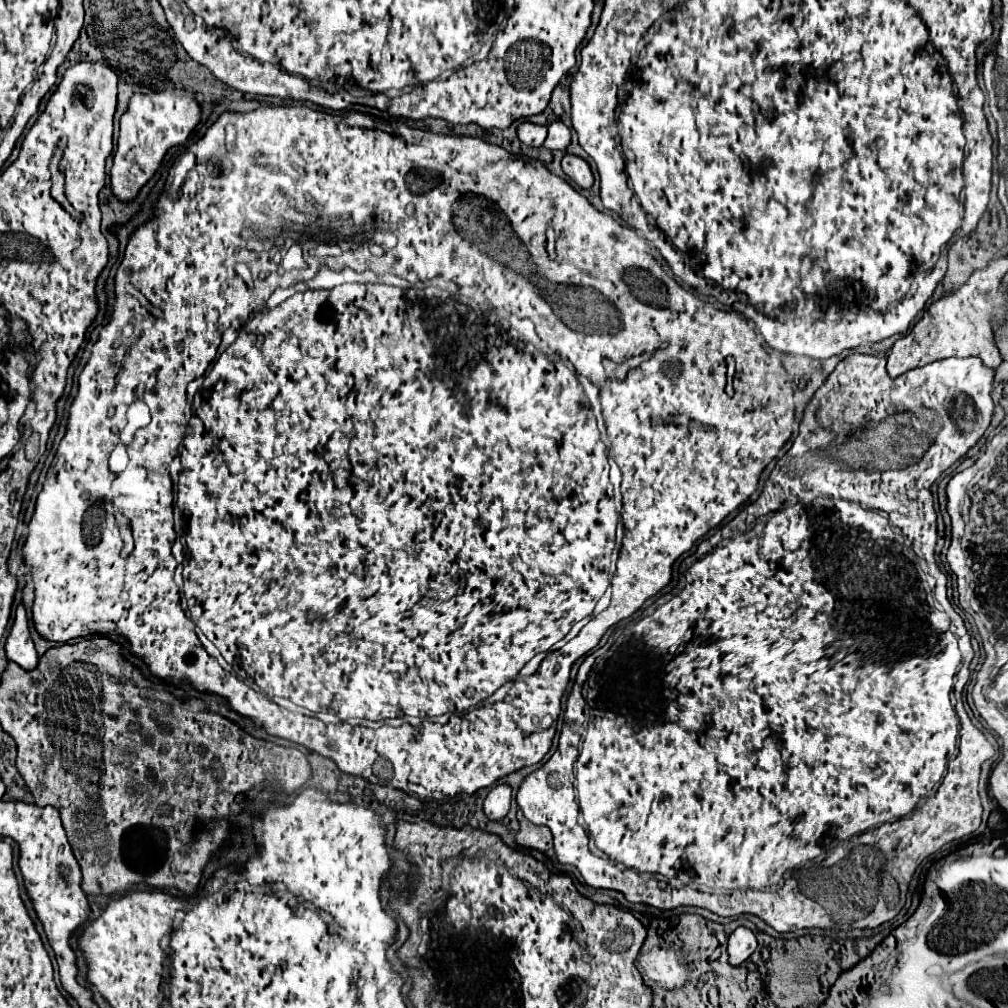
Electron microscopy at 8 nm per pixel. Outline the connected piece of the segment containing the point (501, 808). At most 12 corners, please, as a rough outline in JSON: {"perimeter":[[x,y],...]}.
{"perimeter":[[495,785],[483,811],[491,821],[509,813],[511,787]]}

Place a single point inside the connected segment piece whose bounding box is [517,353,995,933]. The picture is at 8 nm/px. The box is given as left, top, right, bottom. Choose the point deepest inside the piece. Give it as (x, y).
(814, 712)

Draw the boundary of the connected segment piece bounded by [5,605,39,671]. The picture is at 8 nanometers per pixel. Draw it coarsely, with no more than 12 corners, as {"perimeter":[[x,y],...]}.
{"perimeter":[[17,607],[5,641],[7,661],[25,671],[39,663],[27,611]]}

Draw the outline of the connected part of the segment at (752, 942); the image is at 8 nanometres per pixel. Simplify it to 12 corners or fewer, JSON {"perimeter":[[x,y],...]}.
{"perimeter":[[747,927],[729,935],[729,963],[739,967],[755,949],[757,939]]}

